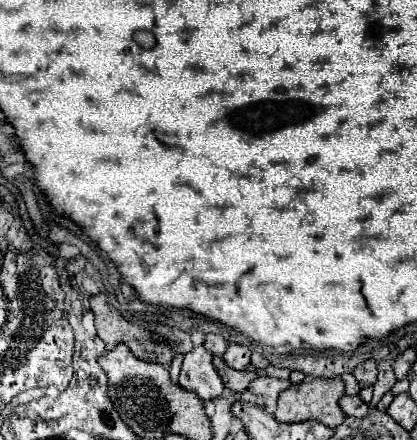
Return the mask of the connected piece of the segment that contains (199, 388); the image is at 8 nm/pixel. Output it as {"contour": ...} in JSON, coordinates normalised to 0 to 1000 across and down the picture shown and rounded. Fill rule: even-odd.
{"contour":[[[489,784],[446,802],[427,870],[451,889],[470,889],[484,907],[513,907],[537,893],[537,870],[508,830],[508,802]]]}

